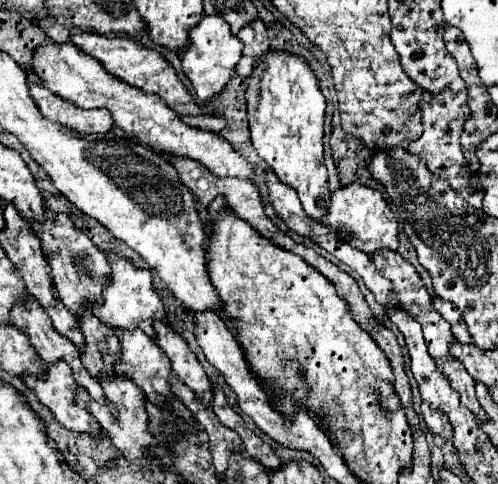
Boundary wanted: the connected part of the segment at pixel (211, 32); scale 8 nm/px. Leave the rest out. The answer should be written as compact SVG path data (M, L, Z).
M205 14L197 26L189 30L189 44L181 52L181 62L183 62L183 72L191 80L195 94L201 102L207 102L209 98L217 96L227 80L233 76L233 68L241 58L241 40L231 32L229 24L221 14Z

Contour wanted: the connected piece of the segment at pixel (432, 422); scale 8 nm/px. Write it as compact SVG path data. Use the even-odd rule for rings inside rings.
M421 402L421 414L423 414L423 420L427 424L427 428L433 432L433 434L443 434L447 440L451 440L453 436L453 428L447 420L447 414L441 414L441 410L429 410L429 402Z

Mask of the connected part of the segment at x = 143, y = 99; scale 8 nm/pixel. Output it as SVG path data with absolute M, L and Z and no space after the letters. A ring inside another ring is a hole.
M71 42L65 44L43 44L35 48L35 60L33 70L41 78L41 82L55 92L57 96L73 102L81 108L107 108L115 120L115 124L131 134L141 144L151 146L153 150L159 150L163 154L171 156L185 156L199 160L205 164L213 174L221 178L241 178L251 180L255 176L253 164L243 158L225 138L217 136L215 132L207 132L201 128L187 126L167 104L163 98L157 98L155 94L141 94L141 90L127 86L113 74L107 74L105 66L101 62L95 62L95 58L89 58L83 50L73 46Z

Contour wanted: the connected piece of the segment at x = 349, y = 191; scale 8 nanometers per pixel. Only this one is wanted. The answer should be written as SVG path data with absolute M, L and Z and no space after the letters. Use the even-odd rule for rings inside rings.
M349 184L349 186L339 188L331 196L331 204L325 216L327 216L327 224L337 232L337 236L353 248L359 248L367 254L375 254L383 248L389 248L389 250L399 248L397 218L387 206L385 198L373 188L367 188L361 184Z

